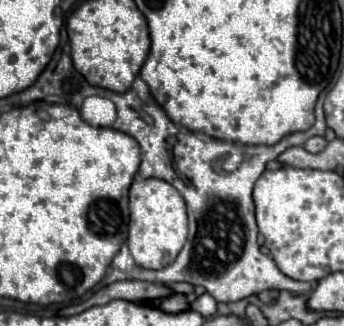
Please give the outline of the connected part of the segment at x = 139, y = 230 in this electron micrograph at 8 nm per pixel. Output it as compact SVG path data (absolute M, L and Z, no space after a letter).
M136 177L130 187L130 223L128 223L128 247L130 255L140 267L162 269L170 265L186 243L188 219L186 203L182 195L164 179Z

